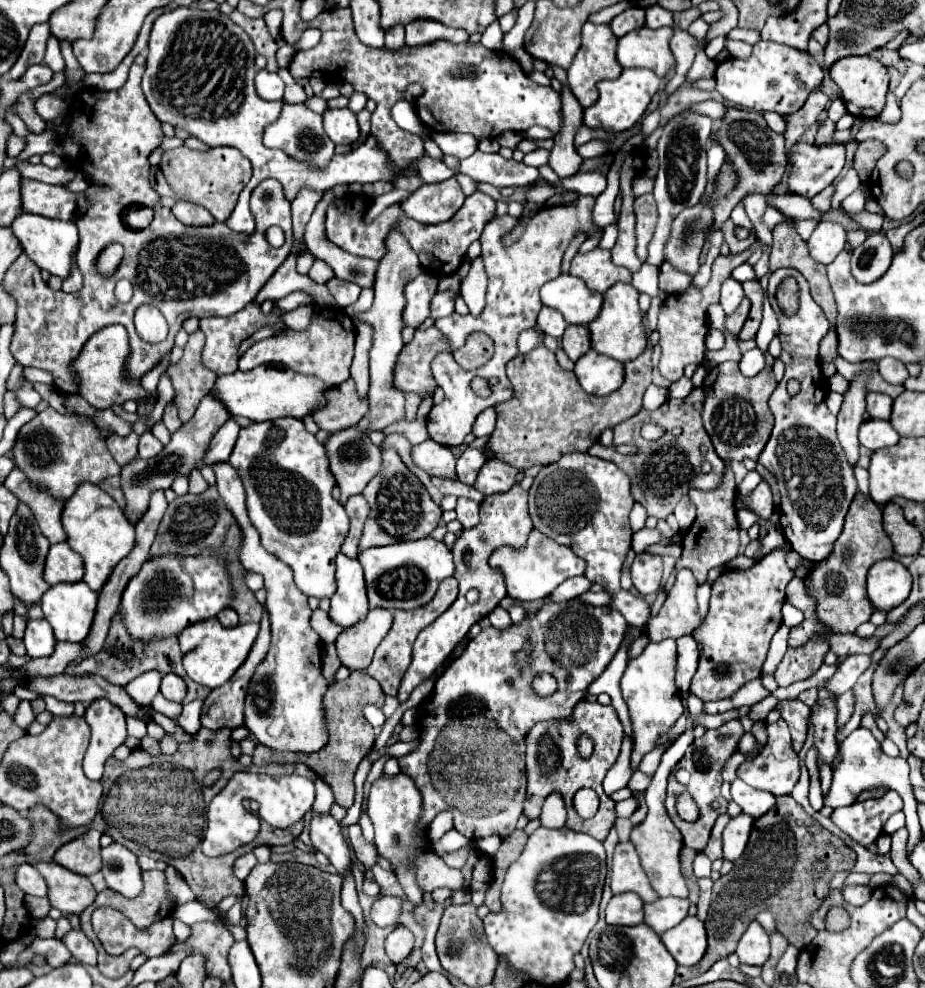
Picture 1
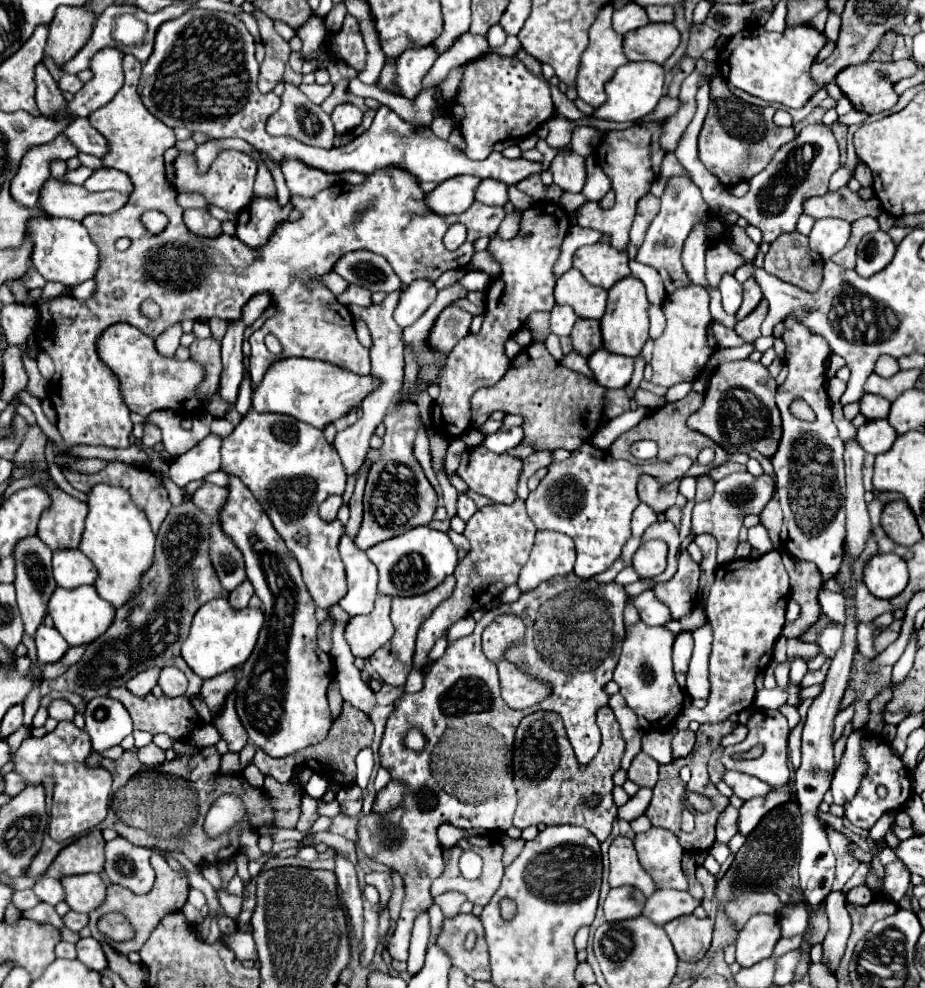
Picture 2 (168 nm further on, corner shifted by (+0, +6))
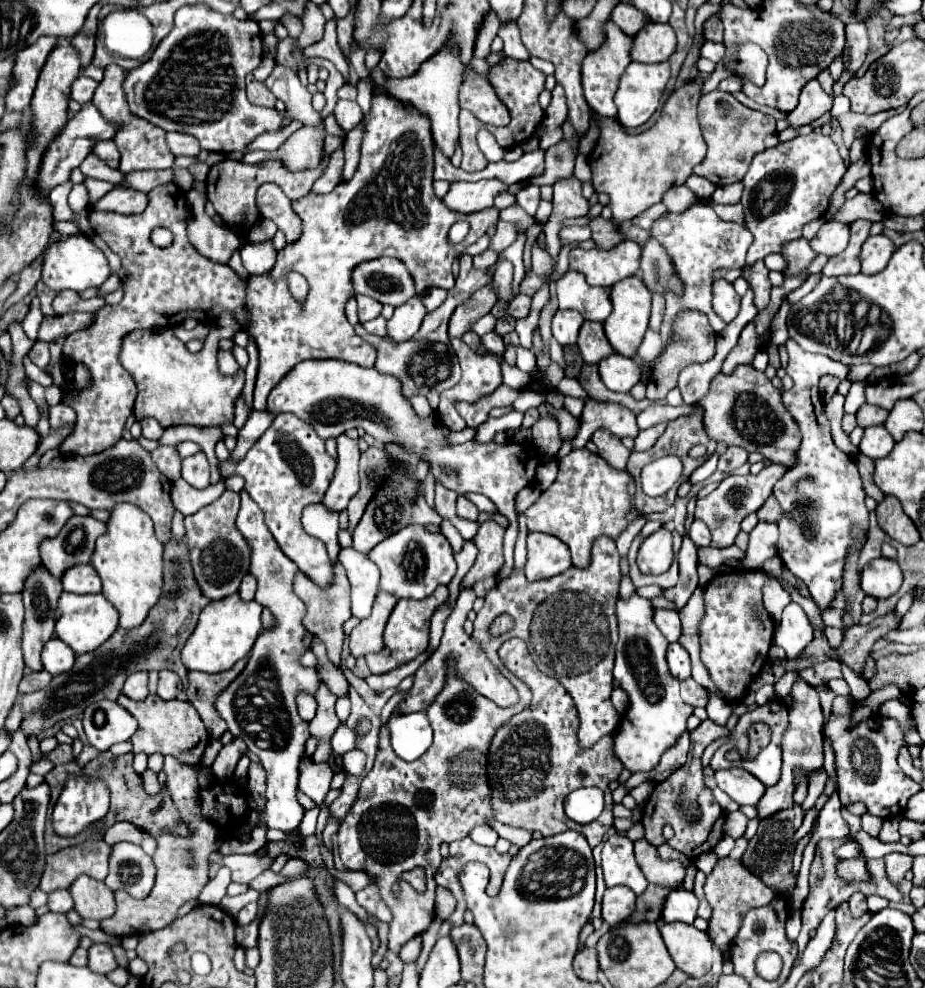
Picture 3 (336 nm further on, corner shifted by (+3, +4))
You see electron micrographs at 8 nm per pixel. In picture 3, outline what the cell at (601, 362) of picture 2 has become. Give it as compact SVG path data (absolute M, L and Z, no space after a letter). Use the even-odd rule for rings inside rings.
M619 353L599 361L599 375L607 389L611 391L631 391L631 387L641 379L641 369L635 359L627 359Z

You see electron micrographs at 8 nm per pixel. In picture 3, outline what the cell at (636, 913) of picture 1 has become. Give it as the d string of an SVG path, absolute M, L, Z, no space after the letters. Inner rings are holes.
M611 887L603 895L603 919L615 927L629 919L629 913L635 911L635 893L625 887Z

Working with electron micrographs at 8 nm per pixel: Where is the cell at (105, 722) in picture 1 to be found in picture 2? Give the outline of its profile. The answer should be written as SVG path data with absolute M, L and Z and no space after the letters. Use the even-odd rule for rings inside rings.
M112 697L92 699L86 705L84 719L86 719L86 733L90 735L92 749L96 753L120 745L120 741L134 731L126 707L122 707Z

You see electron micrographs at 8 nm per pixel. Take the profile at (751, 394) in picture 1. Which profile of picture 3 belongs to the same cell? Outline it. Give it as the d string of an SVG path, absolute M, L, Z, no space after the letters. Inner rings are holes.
M739 365L729 375L719 373L711 381L711 389L699 405L705 409L705 433L713 441L737 445L747 453L759 451L767 461L783 467L793 465L801 433L797 433L797 423L793 423L793 417L789 417L787 409L783 409L781 391L773 387L763 371L757 371L753 365Z

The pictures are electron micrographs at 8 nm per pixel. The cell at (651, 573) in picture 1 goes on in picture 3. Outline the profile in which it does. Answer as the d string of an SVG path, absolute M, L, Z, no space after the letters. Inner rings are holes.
M665 529L649 535L637 553L637 565L645 575L661 575L671 567L673 549L671 549L671 533Z

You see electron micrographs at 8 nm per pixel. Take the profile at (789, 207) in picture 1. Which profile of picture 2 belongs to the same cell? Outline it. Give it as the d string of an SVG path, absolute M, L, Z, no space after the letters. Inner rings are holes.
M840 187L838 191L828 191L822 197L812 197L804 203L804 213L812 215L814 219L824 217L840 217L848 223L854 223L860 217L878 217L882 207L876 199L860 199L858 193L850 191L848 187Z

